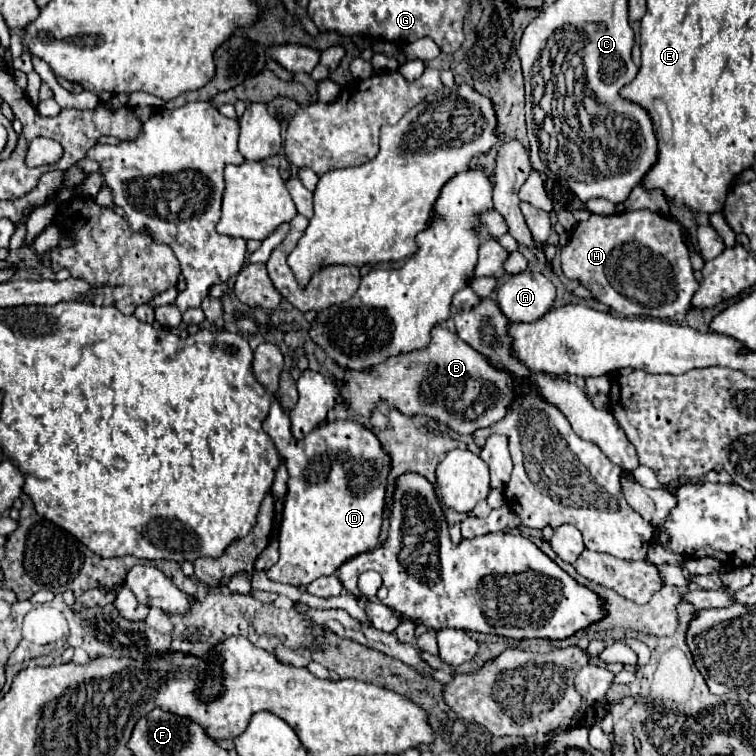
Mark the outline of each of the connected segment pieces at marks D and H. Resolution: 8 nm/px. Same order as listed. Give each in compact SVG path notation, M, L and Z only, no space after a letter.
M277 401L271 405L263 429L271 435L289 473L283 519L279 527L279 561L267 571L267 577L271 581L289 583L295 587L309 585L311 581L323 575L333 575L349 559L371 551L377 545L381 531L385 479L389 473L387 455L383 455L379 439L375 439L375 435L371 435L371 431L361 423L349 423L337 419L331 421L325 419L307 437L295 439L293 435L289 435L289 415L283 411L283 407Z
M649 209L619 213L619 215L591 215L587 221L577 223L571 233L569 245L561 249L561 267L569 279L577 279L585 285L593 299L605 303L613 311L625 317L651 317L651 319L669 319L681 323L691 309L691 299L699 287L693 277L689 247L683 227Z

